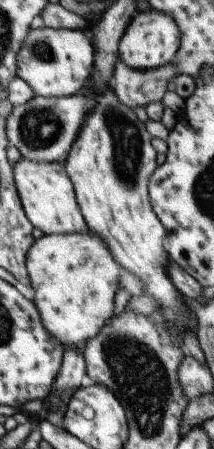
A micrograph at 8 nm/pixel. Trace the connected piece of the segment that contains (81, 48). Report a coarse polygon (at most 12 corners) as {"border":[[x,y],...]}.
{"border":[[31,27],[17,76],[36,96],[88,85],[96,54],[81,30]]}

